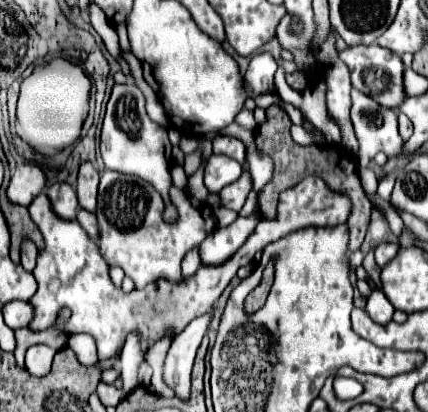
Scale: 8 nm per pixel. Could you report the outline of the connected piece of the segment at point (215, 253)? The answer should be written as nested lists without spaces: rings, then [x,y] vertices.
[[[255,209],[255,213],[251,213],[249,217],[237,217],[237,219],[235,219],[231,225],[227,225],[227,227],[217,227],[217,229],[199,245],[201,265],[205,265],[205,267],[219,267],[221,263],[229,261],[229,259],[237,253],[237,249],[245,243],[245,239],[255,231],[257,223],[261,221],[261,215],[259,215],[257,211],[259,211],[259,209]]]

